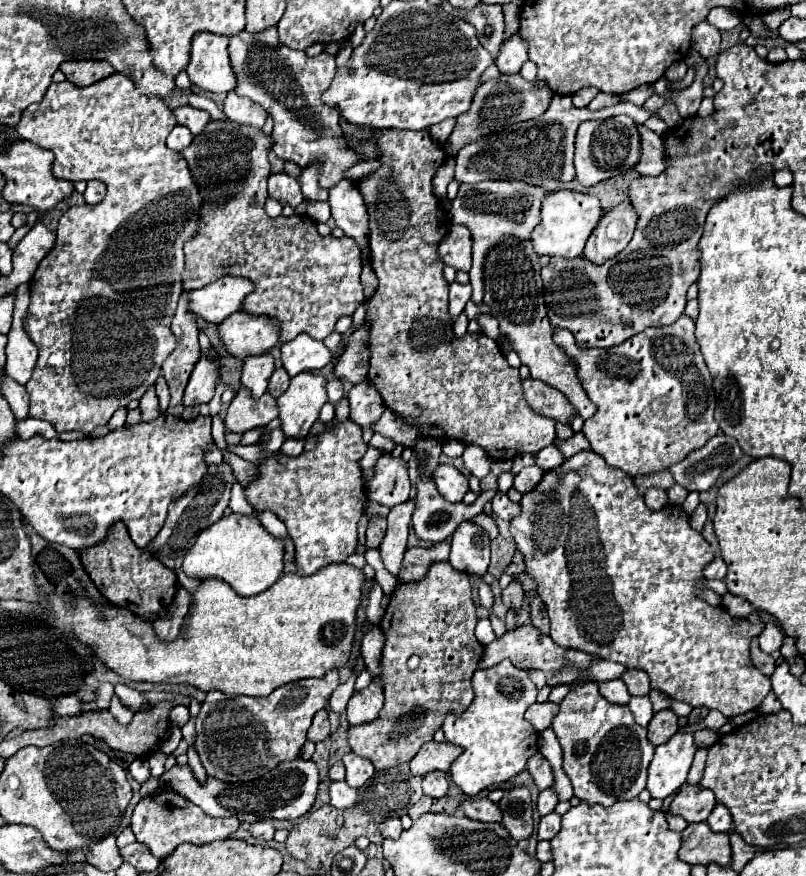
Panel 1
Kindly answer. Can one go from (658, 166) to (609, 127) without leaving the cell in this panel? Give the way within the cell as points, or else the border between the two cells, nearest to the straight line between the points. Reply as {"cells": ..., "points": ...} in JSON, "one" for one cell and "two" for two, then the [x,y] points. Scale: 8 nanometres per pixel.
{"cells":"two","points":[[634,169],[635,165],[638,163],[640,153],[640,135],[637,129],[637,125]]}

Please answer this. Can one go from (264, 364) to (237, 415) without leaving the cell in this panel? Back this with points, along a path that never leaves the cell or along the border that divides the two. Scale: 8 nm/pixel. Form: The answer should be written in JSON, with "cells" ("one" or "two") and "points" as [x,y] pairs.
{"cells":"two","points":[[242,387],[245,387],[245,389],[249,391],[249,393],[253,396],[253,399],[260,399],[260,396],[263,396],[267,391]]}

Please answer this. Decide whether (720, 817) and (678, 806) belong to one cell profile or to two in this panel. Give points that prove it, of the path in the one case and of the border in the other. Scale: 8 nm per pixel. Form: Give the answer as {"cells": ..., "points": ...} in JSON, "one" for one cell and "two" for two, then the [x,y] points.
{"cells":"two","points":[[706,821],[708,819],[708,816],[710,816],[710,814],[712,813],[712,810],[714,810],[714,808],[716,807],[717,803]]}

